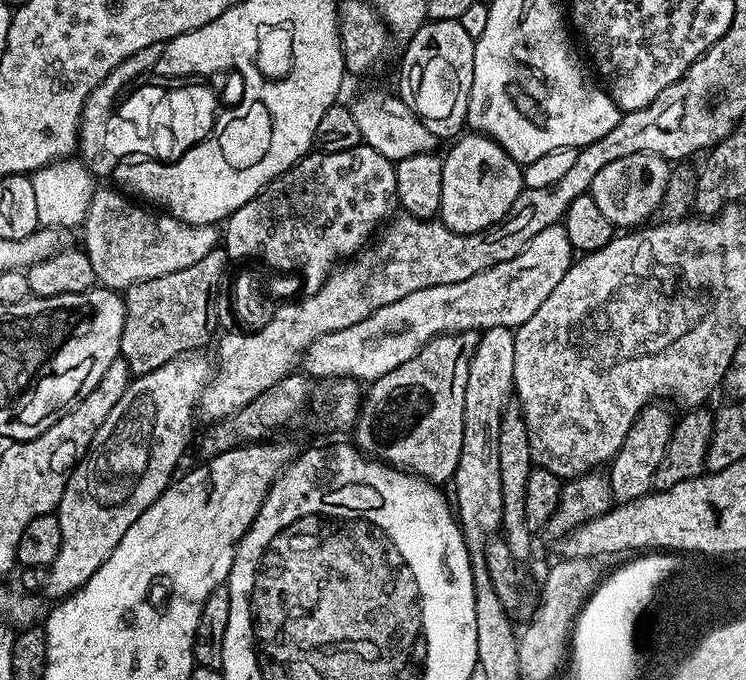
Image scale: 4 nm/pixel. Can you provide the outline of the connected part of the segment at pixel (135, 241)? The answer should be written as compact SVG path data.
M112 186L97 187L90 198L83 232L82 247L90 258L90 266L94 266L97 281L113 290L123 290L150 278L162 278L162 274L174 274L174 270L186 270L186 266L194 266L194 262L206 258L210 250L218 247L218 232L213 225L185 224L163 211L133 202Z

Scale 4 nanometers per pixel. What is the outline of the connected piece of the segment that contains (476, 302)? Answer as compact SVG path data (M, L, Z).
M561 223L552 224L534 236L527 246L508 262L500 262L482 270L474 274L474 278L466 278L466 282L450 282L446 286L430 286L426 290L414 290L414 294L406 298L398 298L398 302L390 306L382 306L382 310L370 314L370 318L354 326L346 326L346 330L338 330L318 338L304 351L303 371L313 378L350 376L354 380L371 382L390 374L390 370L402 366L402 362L410 362L410 358L414 358L414 354L418 354L422 346L430 343L435 336L445 336L455 332L479 334L485 328L515 330L537 313L538 307L546 302L549 295L554 292L554 288L562 282L562 277L571 266L575 254L564 226Z

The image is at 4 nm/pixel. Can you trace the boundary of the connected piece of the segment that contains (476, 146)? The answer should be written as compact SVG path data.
M464 134L453 144L456 145L442 156L442 202L438 219L458 234L481 232L486 226L498 223L525 188L522 166L488 136Z

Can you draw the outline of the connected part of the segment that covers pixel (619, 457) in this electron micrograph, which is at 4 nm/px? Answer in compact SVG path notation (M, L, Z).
M653 402L642 409L634 426L630 426L630 434L626 434L626 442L622 442L618 454L610 461L606 475L612 487L613 501L637 500L653 491L656 471L668 449L674 425L674 416L660 404L663 403Z

